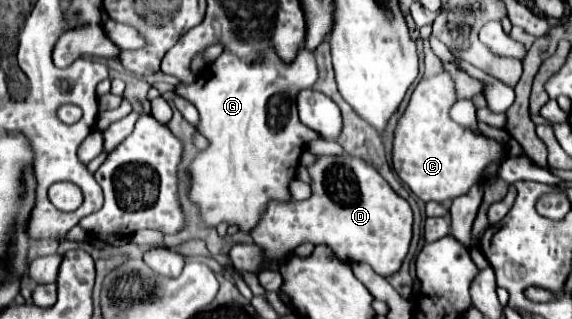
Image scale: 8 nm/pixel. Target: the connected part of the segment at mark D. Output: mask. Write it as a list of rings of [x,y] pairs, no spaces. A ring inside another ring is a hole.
[[[322,155],[312,167],[308,167],[308,173],[312,177],[312,197],[308,201],[272,201],[260,225],[252,231],[252,239],[264,251],[264,257],[268,257],[268,261],[274,257],[280,259],[284,255],[290,255],[300,243],[310,241],[314,245],[328,245],[334,255],[346,263],[368,263],[376,273],[384,277],[396,273],[408,253],[408,245],[412,239],[412,209],[408,201],[396,195],[392,187],[382,179],[382,175],[374,171],[372,165],[356,157]]]

